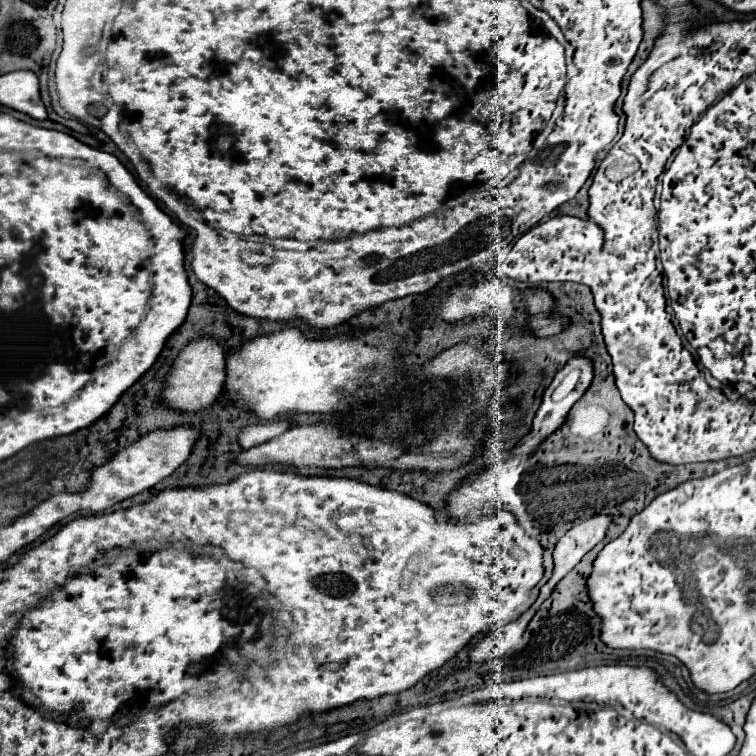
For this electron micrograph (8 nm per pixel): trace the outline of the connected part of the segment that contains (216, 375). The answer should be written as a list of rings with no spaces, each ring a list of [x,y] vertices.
[[[202,337],[196,341],[190,341],[182,353],[178,355],[170,375],[166,389],[162,393],[166,405],[174,409],[186,409],[186,411],[200,411],[204,407],[210,407],[214,399],[220,395],[224,387],[224,377],[226,377],[226,363],[224,363],[224,351],[218,345],[216,339]]]

